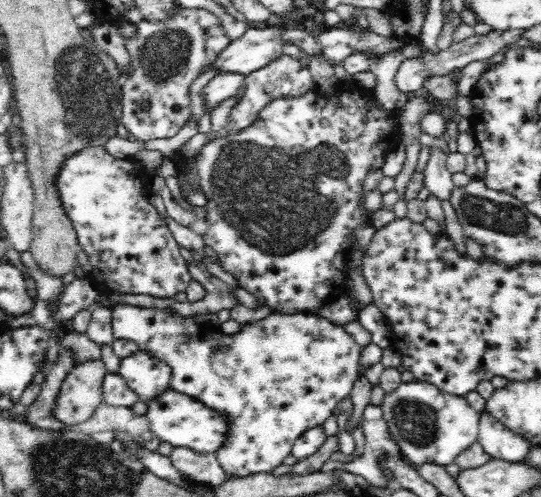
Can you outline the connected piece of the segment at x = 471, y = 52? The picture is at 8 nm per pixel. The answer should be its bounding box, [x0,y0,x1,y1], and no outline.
[393,28,525,93]

